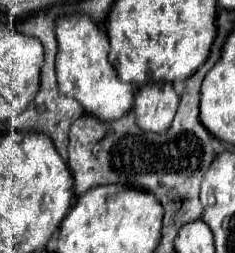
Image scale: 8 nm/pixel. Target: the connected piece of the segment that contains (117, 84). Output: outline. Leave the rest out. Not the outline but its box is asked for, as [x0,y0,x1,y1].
[54,16,134,122]

